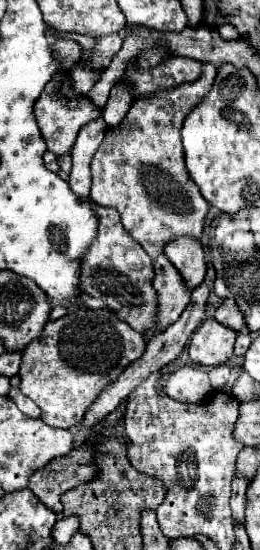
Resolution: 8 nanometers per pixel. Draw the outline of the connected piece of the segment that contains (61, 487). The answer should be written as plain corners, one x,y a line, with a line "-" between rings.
86,446
74,448
70,454
54,458
50,464
36,470
30,478
28,488
34,492
34,496
38,496
42,504
46,504
46,508
50,508
54,514
60,514
60,496
76,484
88,482
94,476
96,468
92,464
92,456
94,452

